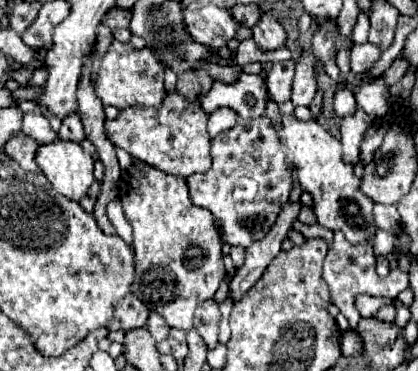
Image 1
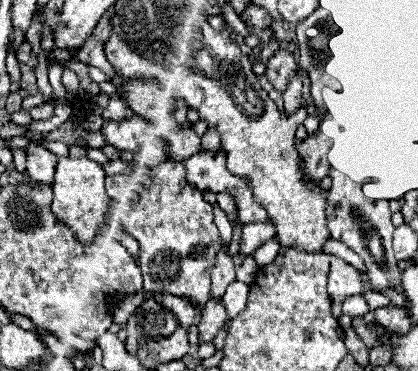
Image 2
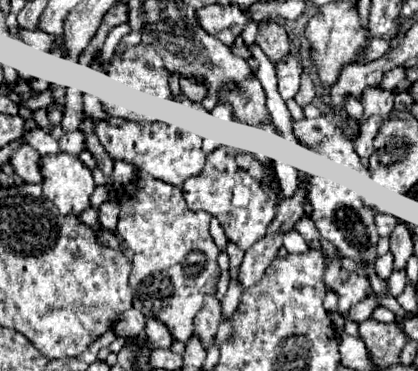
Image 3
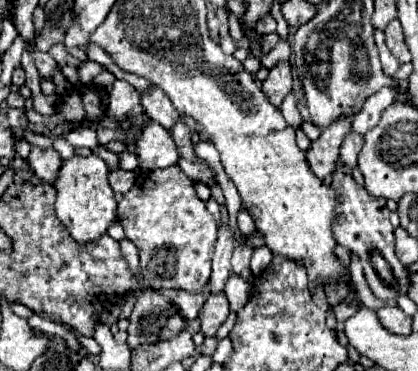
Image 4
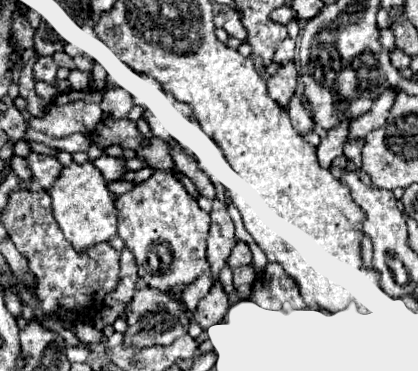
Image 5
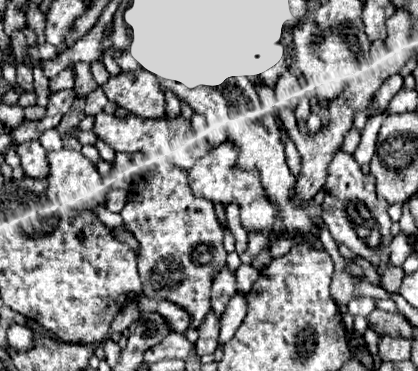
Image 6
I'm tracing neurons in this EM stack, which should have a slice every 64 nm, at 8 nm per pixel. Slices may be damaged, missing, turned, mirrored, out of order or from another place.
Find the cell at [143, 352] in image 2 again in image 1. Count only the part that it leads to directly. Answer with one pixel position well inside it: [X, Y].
[179, 350]

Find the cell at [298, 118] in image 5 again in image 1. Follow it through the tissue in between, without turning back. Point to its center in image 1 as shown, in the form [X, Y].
[279, 81]

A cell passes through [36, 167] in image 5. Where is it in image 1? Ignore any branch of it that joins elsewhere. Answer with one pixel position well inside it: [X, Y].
[22, 148]

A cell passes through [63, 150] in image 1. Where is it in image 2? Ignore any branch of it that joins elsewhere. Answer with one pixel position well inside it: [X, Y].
[79, 199]

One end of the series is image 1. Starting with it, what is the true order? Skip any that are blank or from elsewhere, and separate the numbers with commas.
1, 3, 6, 2, 4, 5

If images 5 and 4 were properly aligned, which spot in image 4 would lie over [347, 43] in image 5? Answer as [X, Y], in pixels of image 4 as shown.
[340, 51]

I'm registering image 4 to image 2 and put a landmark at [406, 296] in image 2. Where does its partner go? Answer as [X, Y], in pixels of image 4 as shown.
[404, 300]

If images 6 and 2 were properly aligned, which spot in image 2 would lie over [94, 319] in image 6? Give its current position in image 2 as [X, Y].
[91, 317]

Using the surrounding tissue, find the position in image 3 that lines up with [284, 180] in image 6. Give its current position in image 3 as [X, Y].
[277, 189]

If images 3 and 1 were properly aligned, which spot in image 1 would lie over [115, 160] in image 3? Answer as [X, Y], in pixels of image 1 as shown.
[119, 150]

